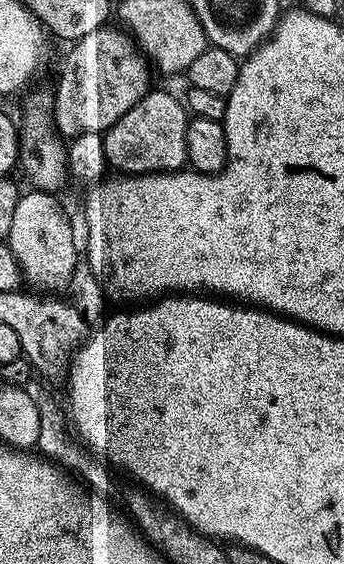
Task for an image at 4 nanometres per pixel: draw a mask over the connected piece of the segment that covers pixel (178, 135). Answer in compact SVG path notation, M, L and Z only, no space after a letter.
M153 88L142 100L134 103L118 123L104 130L104 160L117 174L175 173L188 165L186 127L190 114L185 102L172 93Z

